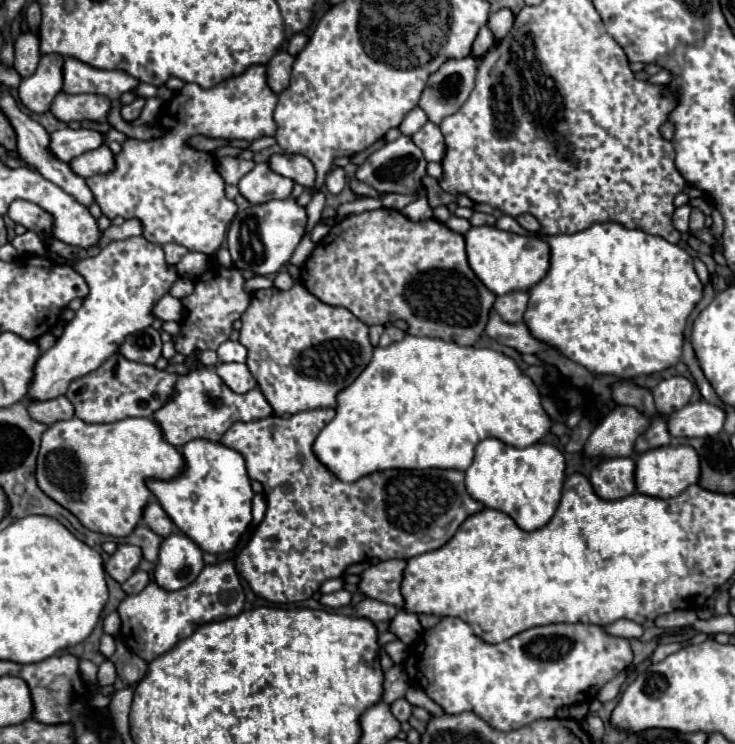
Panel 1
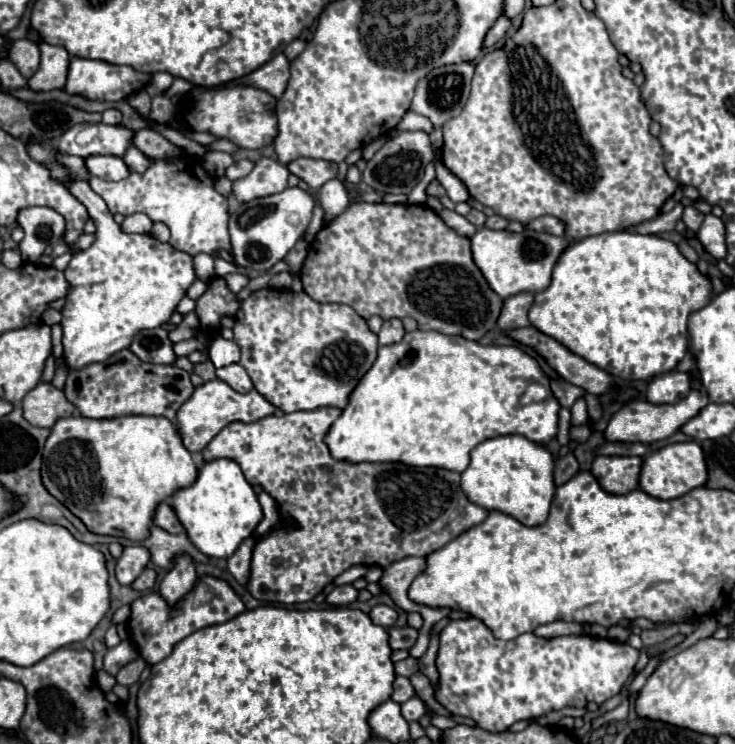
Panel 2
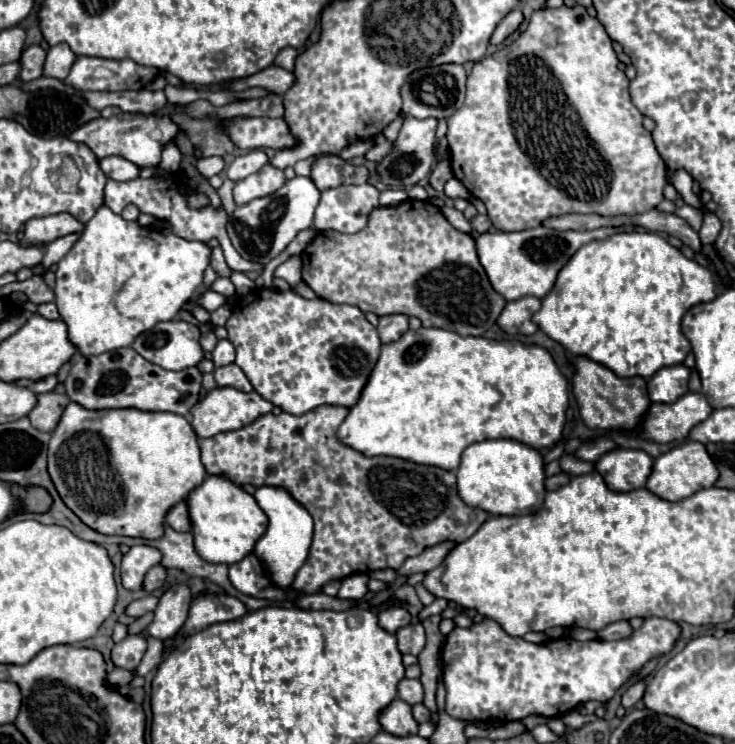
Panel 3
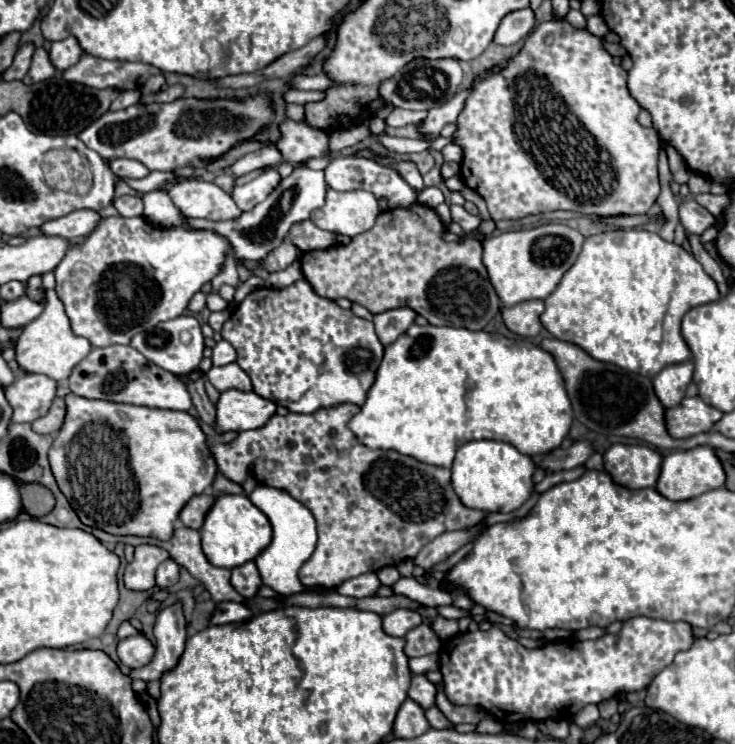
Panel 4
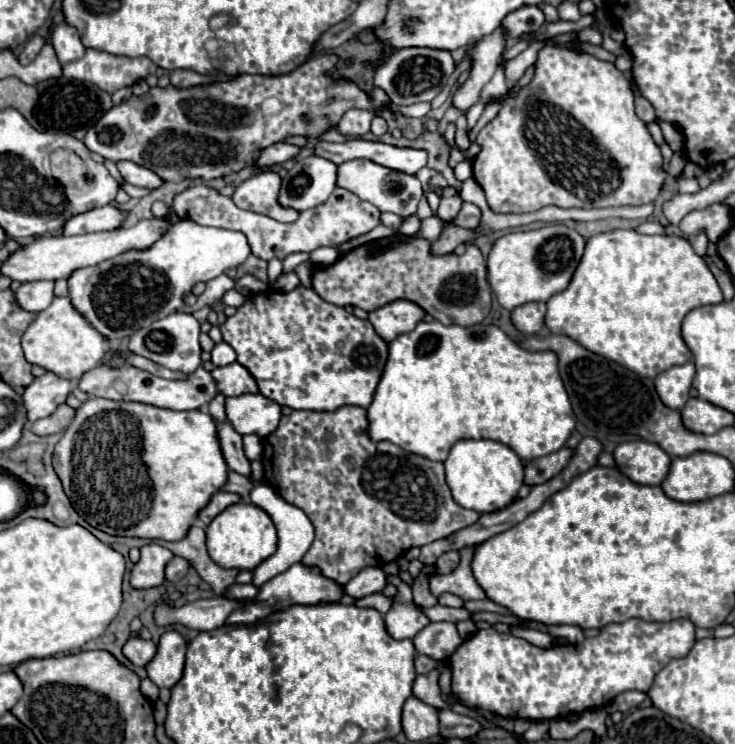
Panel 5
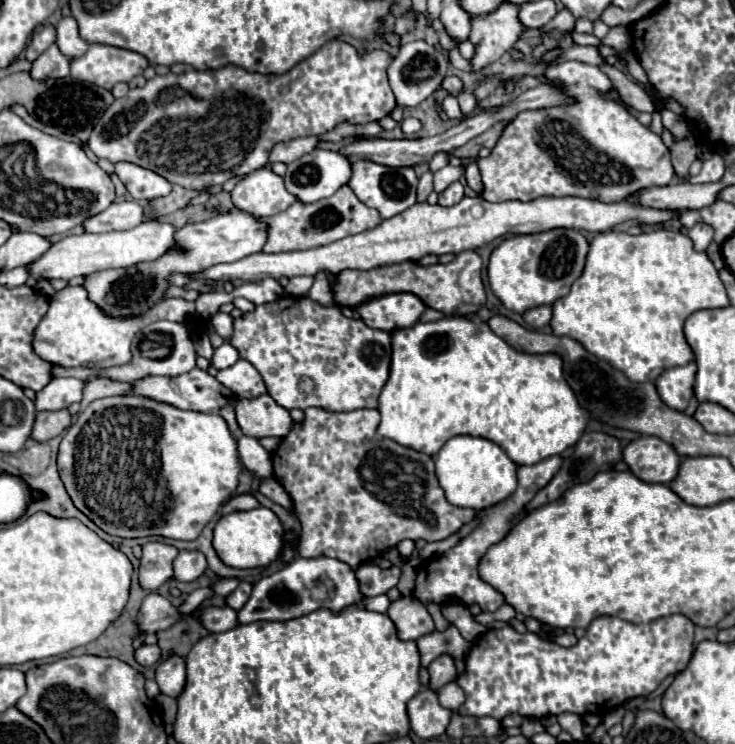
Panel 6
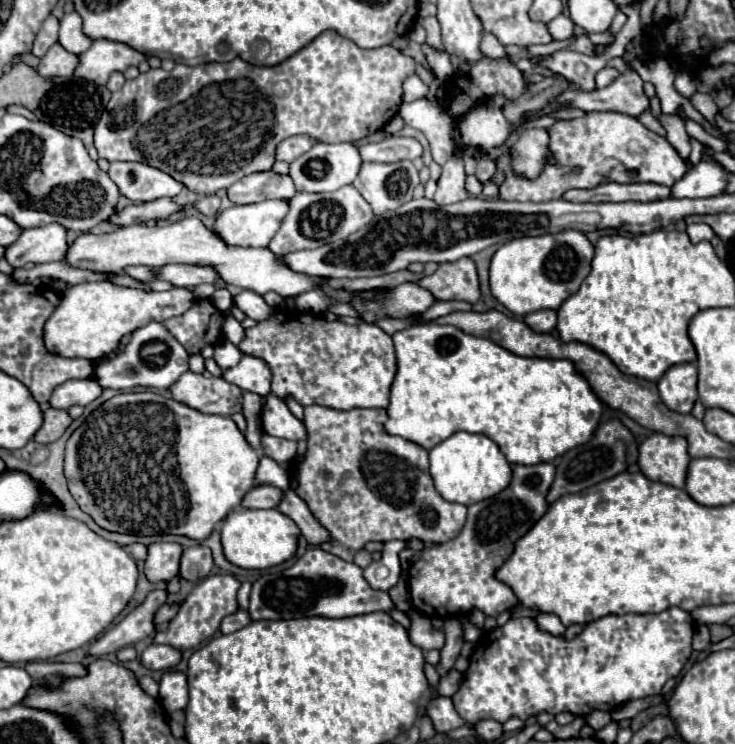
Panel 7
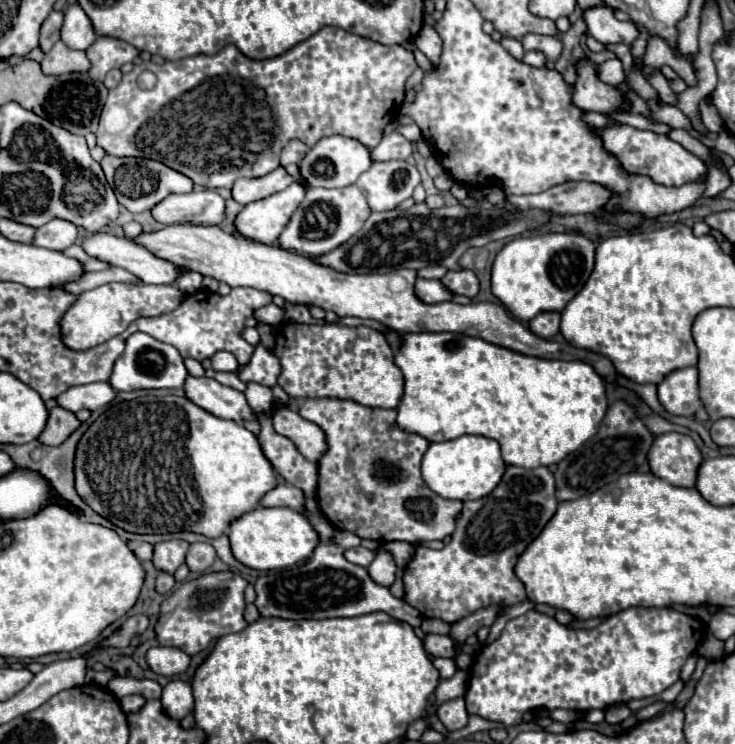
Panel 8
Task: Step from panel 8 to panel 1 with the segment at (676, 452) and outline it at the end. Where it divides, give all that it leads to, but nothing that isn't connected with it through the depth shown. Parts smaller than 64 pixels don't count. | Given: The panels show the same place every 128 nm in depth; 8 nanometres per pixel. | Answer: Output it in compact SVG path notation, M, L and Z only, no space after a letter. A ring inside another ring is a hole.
M606 458L590 474L596 494L604 500L618 500L636 492L634 458Z

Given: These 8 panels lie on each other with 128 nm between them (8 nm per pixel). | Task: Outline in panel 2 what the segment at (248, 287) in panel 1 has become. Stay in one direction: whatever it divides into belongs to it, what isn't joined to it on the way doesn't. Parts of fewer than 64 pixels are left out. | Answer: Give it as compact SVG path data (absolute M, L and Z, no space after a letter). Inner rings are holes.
M228 274L228 276L224 276L224 282L226 282L226 286L228 286L228 290L232 290L234 294L236 292L240 292L246 284L248 284L248 276L242 276L242 274Z

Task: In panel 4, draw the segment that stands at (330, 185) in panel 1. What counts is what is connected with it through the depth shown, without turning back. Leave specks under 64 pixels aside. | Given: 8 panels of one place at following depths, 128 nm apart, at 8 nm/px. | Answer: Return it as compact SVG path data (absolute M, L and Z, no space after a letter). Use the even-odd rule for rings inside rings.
M328 190L326 204L316 212L312 212L310 220L322 230L358 236L374 226L378 214L380 214L378 200L370 192Z

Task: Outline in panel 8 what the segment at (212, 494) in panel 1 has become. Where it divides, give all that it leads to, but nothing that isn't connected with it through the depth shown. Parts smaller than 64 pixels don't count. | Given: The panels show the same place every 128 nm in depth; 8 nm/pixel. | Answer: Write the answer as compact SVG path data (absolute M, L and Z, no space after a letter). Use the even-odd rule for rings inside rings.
M292 508L252 510L232 522L228 538L236 560L254 570L278 570L292 566L300 560L310 558L314 548L320 544L320 536L314 526L310 526L310 520Z

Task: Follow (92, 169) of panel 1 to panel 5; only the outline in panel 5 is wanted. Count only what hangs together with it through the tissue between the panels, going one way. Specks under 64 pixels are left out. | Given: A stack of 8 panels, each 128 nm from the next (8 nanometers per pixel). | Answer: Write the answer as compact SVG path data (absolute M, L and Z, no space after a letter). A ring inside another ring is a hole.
M118 162L118 172L122 174L122 178L128 184L134 184L138 188L160 188L162 186L162 178L158 174L154 174L152 170L138 166L134 162Z

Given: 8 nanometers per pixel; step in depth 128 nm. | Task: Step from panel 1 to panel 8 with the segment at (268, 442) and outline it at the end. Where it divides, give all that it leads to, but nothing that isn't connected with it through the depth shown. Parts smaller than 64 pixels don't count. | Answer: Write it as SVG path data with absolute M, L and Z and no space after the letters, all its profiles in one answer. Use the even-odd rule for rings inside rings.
M308 398L308 400L302 400L298 412L302 418L318 424L326 432L326 438L328 438L328 452L322 456L318 464L320 468L318 504L326 512L334 528L350 530L358 534L360 538L382 540L382 542L402 540L410 544L444 540L446 536L454 532L456 514L462 510L462 502L440 498L438 494L434 494L432 490L424 486L424 480L420 474L420 462L430 442L420 434L408 434L400 430L396 424L396 410L366 408L354 400L340 400L340 398ZM388 440L396 442L396 448L388 450L387 445L390 445L390 442L384 443L380 449L374 451L374 457L372 457L372 450Z

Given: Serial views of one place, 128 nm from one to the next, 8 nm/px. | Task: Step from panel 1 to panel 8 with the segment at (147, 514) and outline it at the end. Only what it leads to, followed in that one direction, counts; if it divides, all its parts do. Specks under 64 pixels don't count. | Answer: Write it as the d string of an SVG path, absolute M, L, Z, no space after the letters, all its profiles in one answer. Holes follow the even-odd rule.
M280 484L262 498L262 506L286 506L292 510L302 510L304 492L300 492L300 488L296 488L296 486Z

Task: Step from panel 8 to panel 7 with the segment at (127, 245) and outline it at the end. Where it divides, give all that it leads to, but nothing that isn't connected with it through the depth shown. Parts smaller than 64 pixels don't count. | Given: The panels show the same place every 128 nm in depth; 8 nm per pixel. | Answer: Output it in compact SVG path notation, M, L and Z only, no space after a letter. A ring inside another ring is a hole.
M166 264L158 268L156 280L166 280L172 286L198 286L204 282L214 284L218 280L216 272L212 268L202 268L202 266L190 266L190 264Z

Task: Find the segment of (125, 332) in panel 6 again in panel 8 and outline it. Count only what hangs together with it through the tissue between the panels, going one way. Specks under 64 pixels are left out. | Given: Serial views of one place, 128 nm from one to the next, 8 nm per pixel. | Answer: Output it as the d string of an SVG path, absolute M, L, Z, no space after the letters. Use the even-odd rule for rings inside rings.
M104 284L94 290L82 292L72 308L64 314L62 338L72 350L88 350L118 334L122 334L140 316L158 316L172 312L184 300L176 286L134 286L134 284Z

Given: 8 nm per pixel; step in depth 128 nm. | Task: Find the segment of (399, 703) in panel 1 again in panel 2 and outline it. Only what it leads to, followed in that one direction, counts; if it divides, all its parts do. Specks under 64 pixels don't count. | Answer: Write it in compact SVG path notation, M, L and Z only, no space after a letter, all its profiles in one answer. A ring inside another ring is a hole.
M412 698L408 702L402 704L402 716L412 722L412 720L420 720L420 716L426 712L426 704L420 698Z

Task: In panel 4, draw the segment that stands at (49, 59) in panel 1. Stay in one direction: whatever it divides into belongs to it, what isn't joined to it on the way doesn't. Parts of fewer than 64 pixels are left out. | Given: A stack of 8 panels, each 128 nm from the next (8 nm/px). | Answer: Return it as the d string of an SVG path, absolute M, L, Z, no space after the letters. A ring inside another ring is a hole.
M74 36L52 42L52 48L50 48L50 60L56 66L56 70L60 70L60 72L74 66L82 54L84 52L82 52L82 48Z

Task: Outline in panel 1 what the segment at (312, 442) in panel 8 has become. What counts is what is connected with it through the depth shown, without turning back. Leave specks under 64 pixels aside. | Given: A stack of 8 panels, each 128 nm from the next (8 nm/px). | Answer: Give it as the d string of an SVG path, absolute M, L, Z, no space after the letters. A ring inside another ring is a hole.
M192 364L186 376L178 376L176 390L178 394L154 414L154 420L162 426L164 438L178 448L198 438L218 442L234 422L252 422L274 414L272 406L258 388L246 394L236 394L220 380L220 376L214 370L196 368Z

